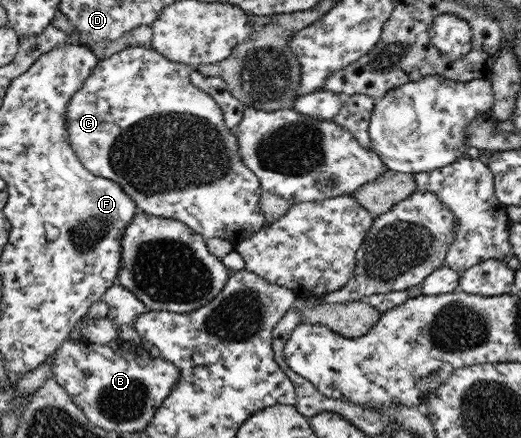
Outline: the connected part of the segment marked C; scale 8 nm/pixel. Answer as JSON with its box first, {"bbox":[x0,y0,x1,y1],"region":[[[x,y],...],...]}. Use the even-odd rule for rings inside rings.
{"bbox":[65,46,266,246],"region":[[[143,46],[127,47],[125,50],[115,53],[105,60],[100,60],[95,65],[89,77],[85,79],[81,88],[73,94],[67,105],[65,128],[67,128],[69,144],[71,144],[71,148],[77,154],[79,162],[89,169],[89,172],[93,172],[93,176],[105,177],[105,179],[121,185],[121,189],[136,204],[138,212],[165,219],[179,220],[205,239],[213,237],[223,238],[224,240],[229,240],[233,246],[237,246],[243,240],[252,237],[259,229],[263,229],[266,226],[265,218],[259,207],[260,195],[263,190],[261,189],[257,175],[253,174],[241,162],[241,156],[237,154],[239,144],[236,132],[226,126],[219,105],[209,96],[209,93],[203,92],[203,90],[197,88],[190,81],[193,70],[189,64],[167,60],[165,56],[157,54],[153,48],[143,48]]]}

